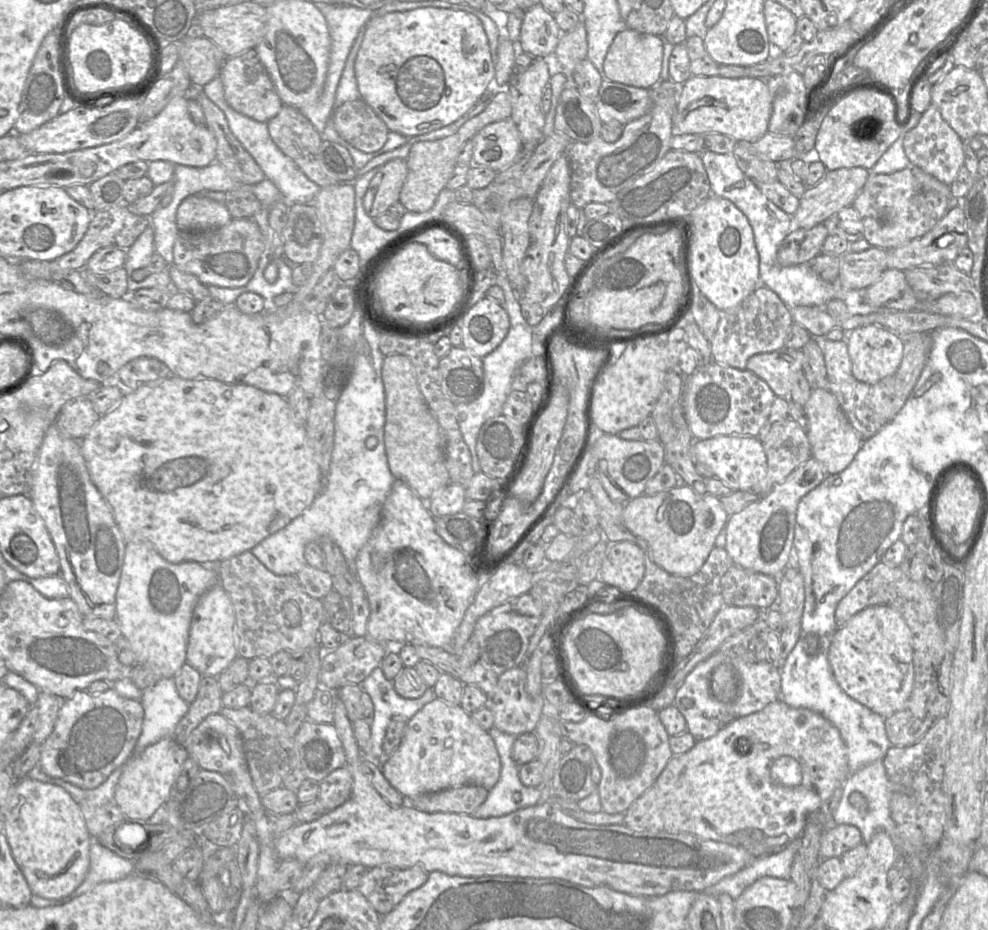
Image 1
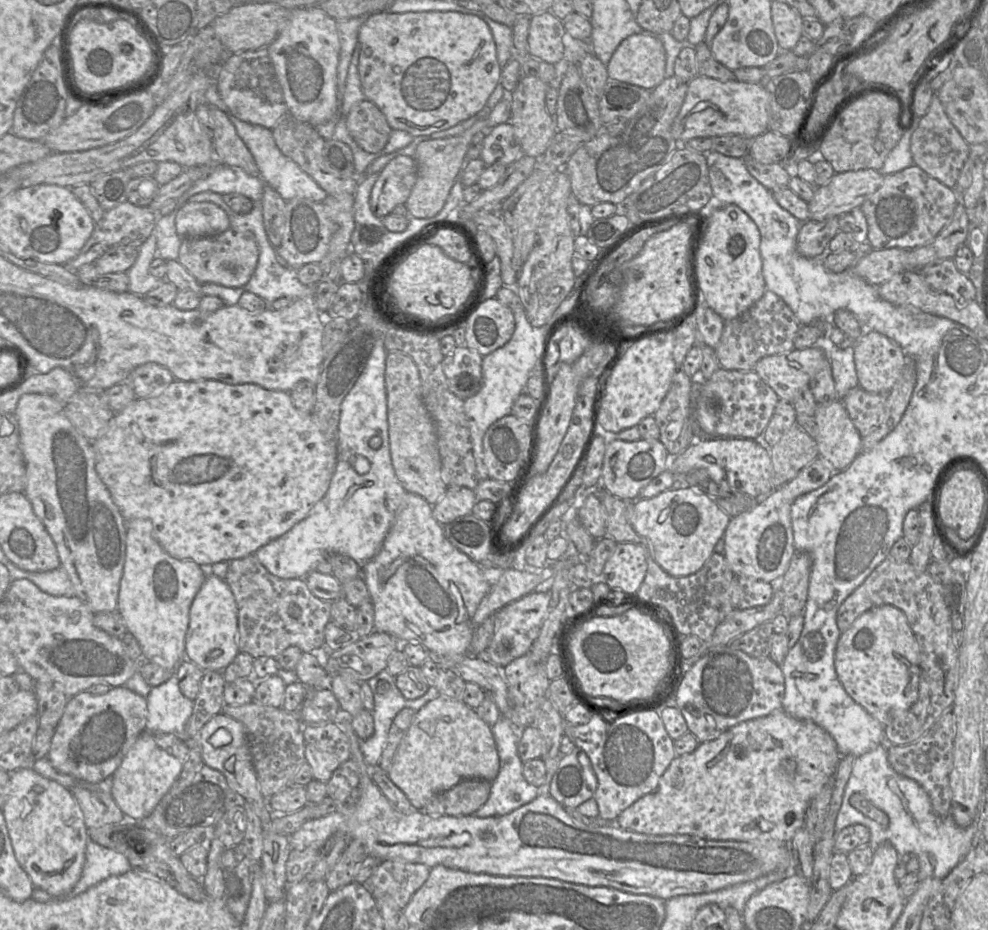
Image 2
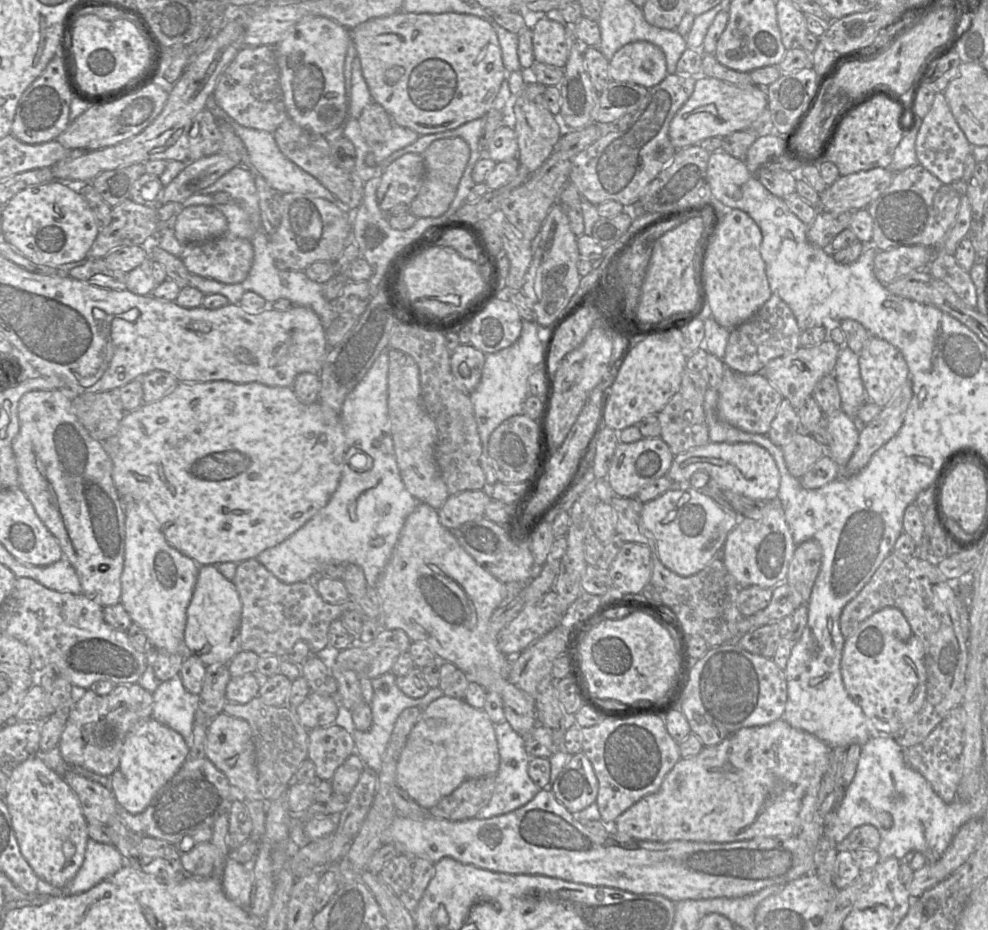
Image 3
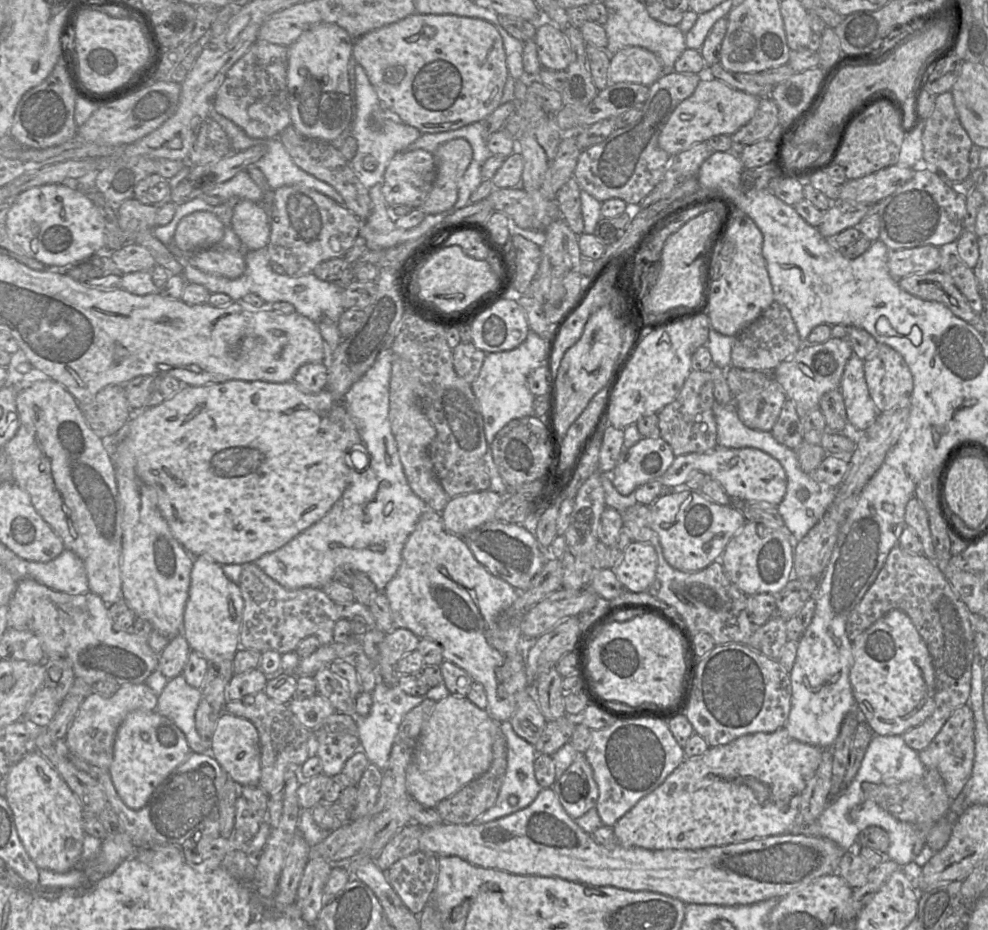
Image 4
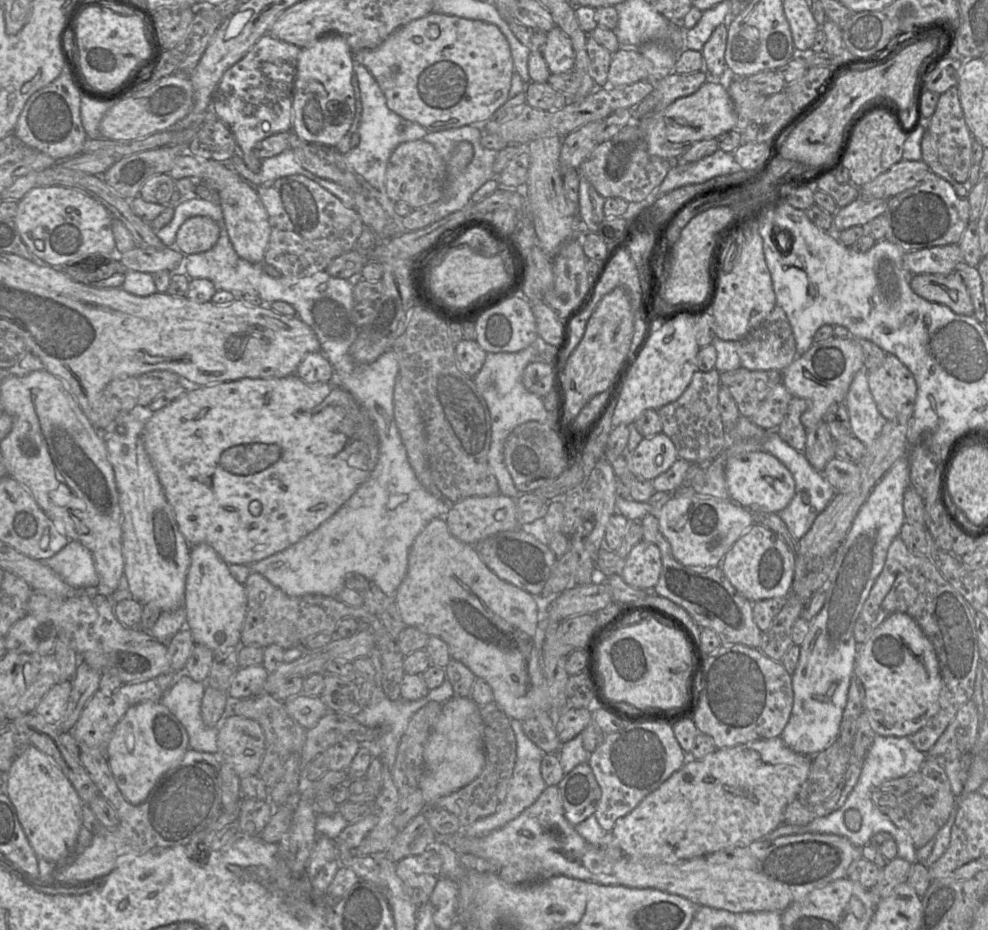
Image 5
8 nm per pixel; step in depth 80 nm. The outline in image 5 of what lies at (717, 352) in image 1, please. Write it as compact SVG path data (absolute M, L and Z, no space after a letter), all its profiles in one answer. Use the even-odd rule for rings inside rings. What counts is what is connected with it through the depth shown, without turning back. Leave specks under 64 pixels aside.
M778 305L739 342L741 366L749 370L784 371L797 357L792 327Z

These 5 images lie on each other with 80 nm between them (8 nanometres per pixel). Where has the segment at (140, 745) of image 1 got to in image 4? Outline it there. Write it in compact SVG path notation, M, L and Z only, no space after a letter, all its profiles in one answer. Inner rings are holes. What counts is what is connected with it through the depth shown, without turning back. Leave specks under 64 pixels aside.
M183 674L169 679L158 695L155 711L170 719L185 735L191 752L210 751L210 740L203 739L195 726L195 713L202 692L190 686Z

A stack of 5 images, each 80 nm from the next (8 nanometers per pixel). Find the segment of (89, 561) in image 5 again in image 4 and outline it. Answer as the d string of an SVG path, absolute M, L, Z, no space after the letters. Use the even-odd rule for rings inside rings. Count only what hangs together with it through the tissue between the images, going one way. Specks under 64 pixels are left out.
M64 549L59 556L49 562L33 562L24 560L23 567L28 576L25 578L32 578L38 583L41 583L53 590L72 595L89 592L88 578L84 563L73 551L69 549Z

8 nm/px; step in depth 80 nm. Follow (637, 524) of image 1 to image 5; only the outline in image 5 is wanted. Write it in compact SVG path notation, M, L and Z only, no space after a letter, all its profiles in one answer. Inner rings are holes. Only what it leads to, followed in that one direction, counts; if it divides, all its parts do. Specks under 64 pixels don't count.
M674 495L661 508L654 508L659 528L669 542L673 557L695 568L720 566L733 544L754 525L750 510L732 500L700 495Z

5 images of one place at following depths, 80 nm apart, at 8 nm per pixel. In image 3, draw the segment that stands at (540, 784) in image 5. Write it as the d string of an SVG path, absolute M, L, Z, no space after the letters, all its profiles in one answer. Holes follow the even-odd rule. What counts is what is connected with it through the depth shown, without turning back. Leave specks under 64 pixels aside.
M506 720L496 724L495 733L500 753L500 766L496 773L496 784L492 798L488 805L477 813L475 817L478 819L489 819L512 812L529 803L541 790L528 774L531 757L525 749L524 737L514 731Z

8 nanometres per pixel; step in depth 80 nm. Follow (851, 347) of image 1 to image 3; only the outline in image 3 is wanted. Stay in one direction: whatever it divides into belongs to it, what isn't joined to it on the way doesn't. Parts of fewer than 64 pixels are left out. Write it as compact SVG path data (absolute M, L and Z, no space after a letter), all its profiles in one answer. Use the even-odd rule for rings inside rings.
M871 336L859 353L859 367L868 399L880 407L910 378L900 350L876 336Z

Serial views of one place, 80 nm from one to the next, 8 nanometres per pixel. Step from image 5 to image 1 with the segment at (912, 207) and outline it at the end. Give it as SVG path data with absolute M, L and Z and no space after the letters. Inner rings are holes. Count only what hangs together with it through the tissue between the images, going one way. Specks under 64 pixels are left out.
M909 166L890 174L870 173L852 206L860 215L864 238L870 245L892 249L929 232L949 211L950 198L924 188Z

